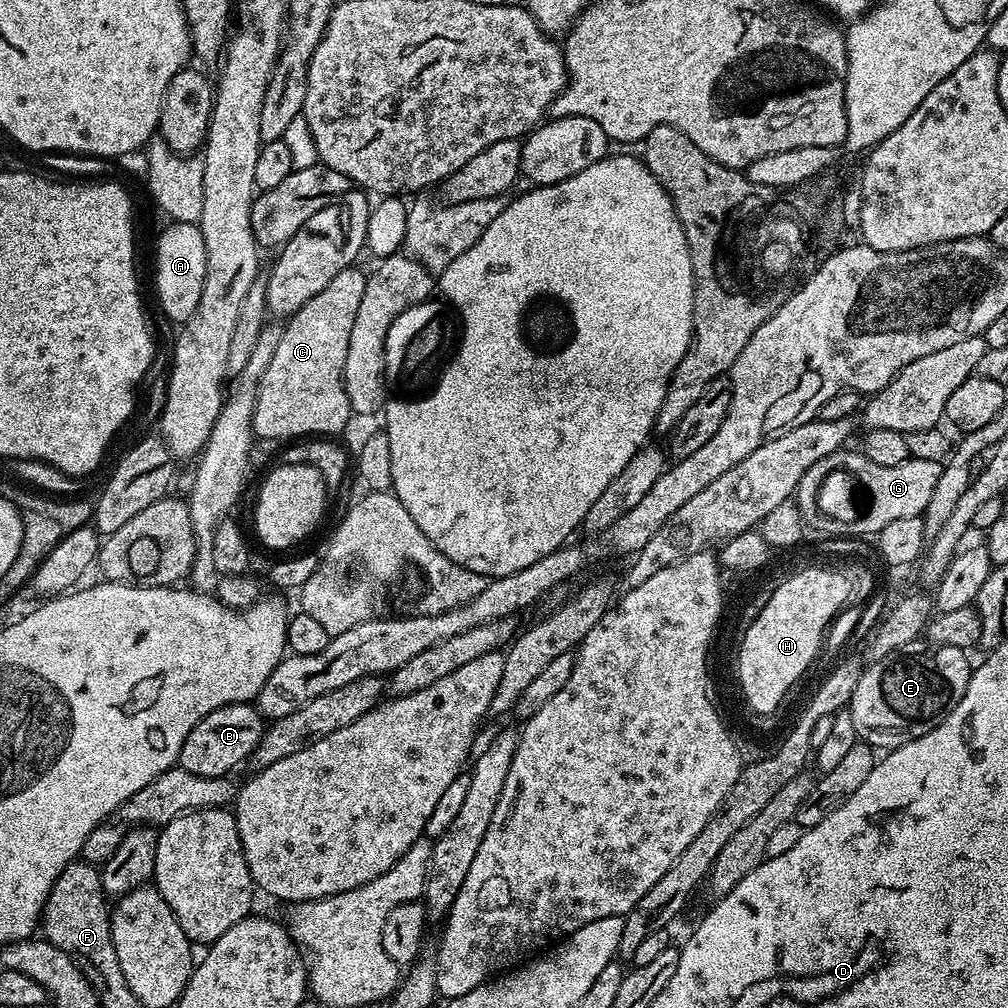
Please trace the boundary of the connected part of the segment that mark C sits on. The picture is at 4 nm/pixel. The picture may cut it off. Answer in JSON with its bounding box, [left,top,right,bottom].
[252,266,368,442]

